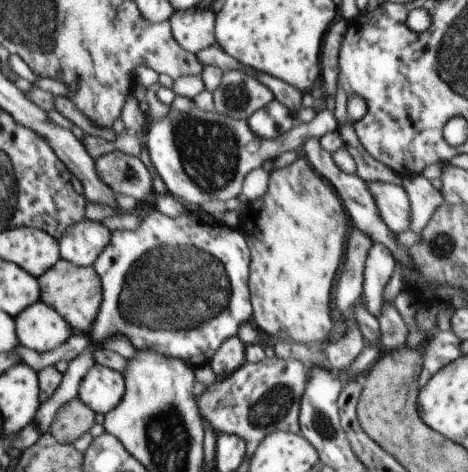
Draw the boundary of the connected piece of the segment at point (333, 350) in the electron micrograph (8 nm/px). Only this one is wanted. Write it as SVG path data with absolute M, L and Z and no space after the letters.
M352 327L339 342L329 344L324 357L329 361L333 374L337 375L342 370L348 370L363 349L364 336L360 336Z

